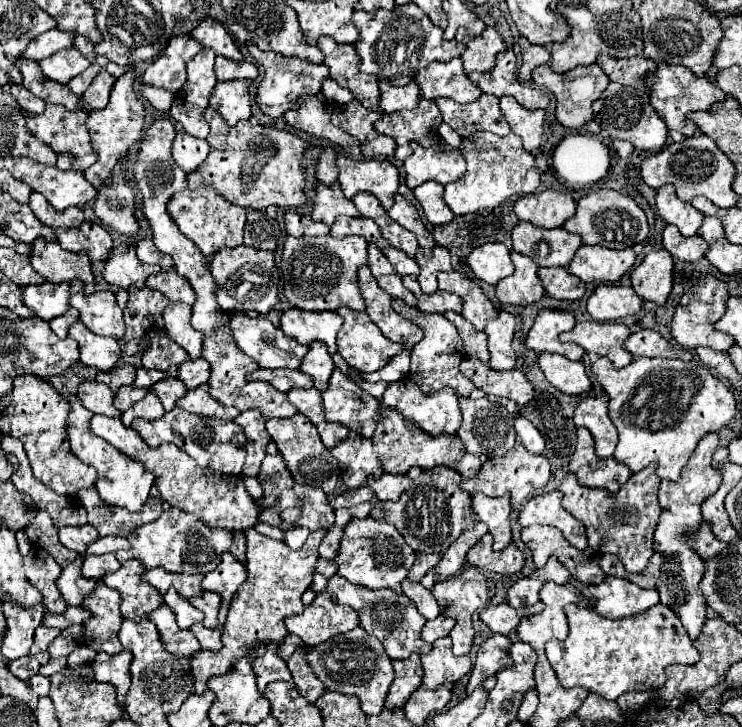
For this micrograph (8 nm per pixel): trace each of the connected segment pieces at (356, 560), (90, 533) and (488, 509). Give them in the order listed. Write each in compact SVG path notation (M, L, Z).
M352 519L346 529L340 543L340 553L334 559L338 565L338 575L346 577L354 585L362 585L368 589L402 589L400 583L406 579L412 563L416 559L416 553L406 545L406 541L400 537L396 527L380 521L366 519Z
M82 525L82 527L62 527L60 529L60 541L80 553L80 555L86 555L86 549L92 541L96 541L100 535L96 529L92 529L92 525Z
M474 493L472 509L476 511L478 519L488 525L490 535L494 537L494 551L502 551L512 543L512 529L510 529L512 507L508 495L486 497L484 493Z

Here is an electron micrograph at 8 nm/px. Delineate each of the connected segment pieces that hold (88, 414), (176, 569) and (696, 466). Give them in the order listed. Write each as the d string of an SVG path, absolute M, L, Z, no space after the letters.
M76 395L68 397L68 405L70 405L70 413L68 413L68 423L66 423L66 433L68 433L68 441L70 441L70 449L72 453L84 461L86 465L92 465L98 471L98 479L96 479L96 489L100 493L100 497L104 497L104 501L112 503L112 505L120 505L126 507L128 511L140 511L142 505L146 503L148 495L150 495L150 487L154 485L154 473L144 469L142 463L132 461L130 457L126 457L124 453L120 453L118 449L114 449L108 441L104 441L102 437L96 437L90 429L88 429L88 421L92 419L92 411L84 409L82 401Z
M170 507L156 521L136 527L128 535L130 549L119 550L116 557L120 562L138 559L144 563L144 569L164 567L166 571L172 571L172 573L186 573L186 575L202 573L202 575L206 575L218 567L218 563L222 561L222 553L226 553L230 549L232 539L234 539L232 531L210 529L196 515L190 515L180 509Z
M710 433L708 437L704 437L698 447L694 449L686 467L682 469L682 477L680 481L662 481L660 485L660 507L662 507L662 515L660 515L660 523L656 527L654 533L654 551L662 553L662 567L660 567L660 579L658 579L658 593L660 593L660 603L668 605L678 619L682 621L684 629L688 631L688 637L692 641L696 641L702 633L702 627L708 619L708 611L706 611L706 599L700 591L700 581L704 577L704 561L700 559L700 555L688 545L688 537L692 533L696 533L700 529L702 523L702 515L700 515L700 505L706 497L714 495L720 487L722 475L712 469L710 461L712 461L712 453L718 447L718 435Z

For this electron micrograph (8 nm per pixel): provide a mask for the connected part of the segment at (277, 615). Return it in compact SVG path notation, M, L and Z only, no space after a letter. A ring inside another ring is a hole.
M254 529L244 531L248 549L246 549L246 569L248 579L238 589L226 623L222 627L222 649L220 651L198 651L192 659L192 675L194 675L194 693L204 693L208 689L208 679L212 675L230 673L234 661L248 657L256 647L282 645L288 635L284 619L290 615L300 615L304 611L302 593L310 587L314 567L318 561L318 545L326 536L327 529L319 529L309 534L300 551L292 551L286 543L274 541L270 537L260 535Z

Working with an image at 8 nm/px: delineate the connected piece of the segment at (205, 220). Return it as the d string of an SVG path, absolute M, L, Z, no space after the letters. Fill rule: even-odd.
M198 187L186 189L184 193L176 193L176 197L172 197L172 201L168 203L168 213L178 223L180 231L190 237L206 257L216 255L224 247L236 247L242 243L246 209L232 205L212 187Z

